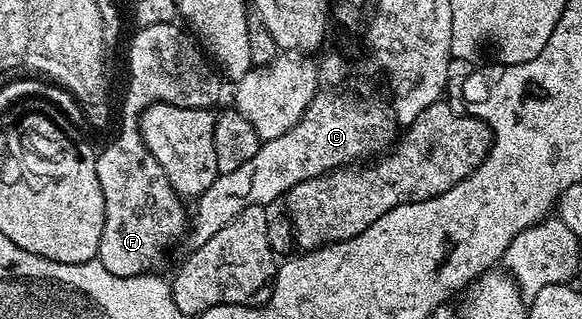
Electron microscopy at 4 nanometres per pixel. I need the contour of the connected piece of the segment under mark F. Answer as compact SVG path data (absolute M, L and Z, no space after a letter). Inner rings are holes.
M172 22L168 25L138 27L135 30L134 40L130 43L130 88L127 89L126 100L122 103L122 132L119 133L115 143L110 143L103 151L97 152L94 161L96 177L100 177L100 189L104 193L104 233L100 237L97 262L102 263L104 269L108 269L108 273L116 277L147 274L153 268L150 266L177 239L179 242L183 238L188 227L188 211L187 208L186 211L182 208L184 200L174 192L164 169L160 169L160 161L156 161L156 157L152 157L152 153L146 148L139 119L151 103L200 107L207 102L206 95L214 95L218 91L217 85L214 84L215 68L211 60L204 54L203 48L178 26L177 22Z

